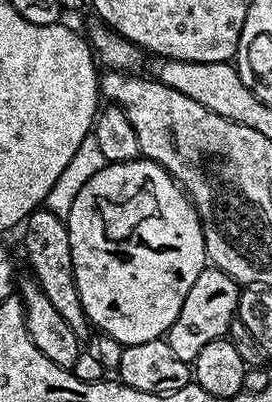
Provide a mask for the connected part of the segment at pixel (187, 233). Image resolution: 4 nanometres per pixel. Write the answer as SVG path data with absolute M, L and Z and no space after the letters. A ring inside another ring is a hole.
M107 163L103 169L97 171L95 175L77 192L77 197L73 201L72 210L65 220L69 235L69 247L72 248L72 265L73 275L75 276L77 295L80 296L81 307L90 324L100 329L107 337L112 337L119 344L119 347L136 345L137 343L149 343L150 341L158 341L166 334L167 329L177 319L178 312L185 300L185 295L196 282L197 277L208 264L207 248L205 247L205 239L203 238L203 225L199 222L199 217L195 214L195 207L190 201L183 199L175 201L171 205L171 213L167 209L163 209L163 201L159 197L151 197L151 181L147 177L143 177L140 181L127 181L127 171L129 171L128 163L117 163L112 165ZM170 221L179 225L179 229L171 229Z

